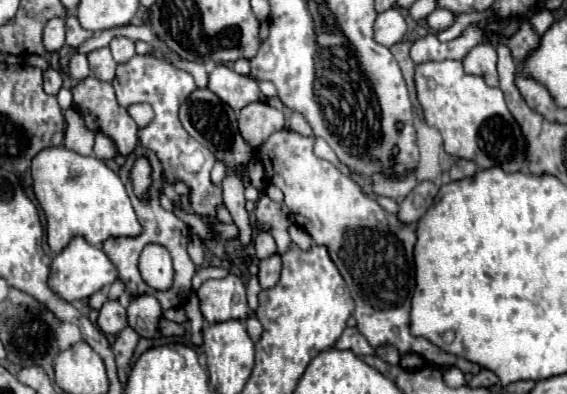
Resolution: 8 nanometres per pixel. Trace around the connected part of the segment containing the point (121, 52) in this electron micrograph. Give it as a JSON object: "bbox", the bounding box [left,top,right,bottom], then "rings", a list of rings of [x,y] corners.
{"bbox":[110,37,136,63],"rings":[[[114,37],[110,41],[110,51],[116,63],[126,63],[128,59],[132,59],[136,55],[134,51],[134,41],[130,41],[128,37]]]}

